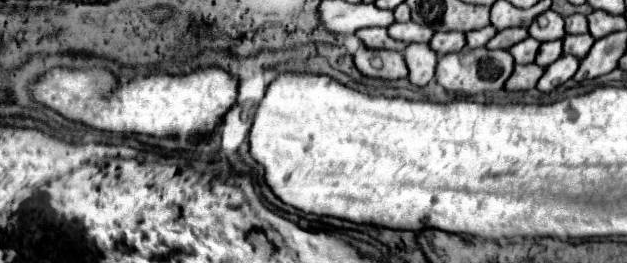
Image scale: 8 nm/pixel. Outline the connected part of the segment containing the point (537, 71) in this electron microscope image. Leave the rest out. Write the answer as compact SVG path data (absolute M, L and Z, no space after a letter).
M536 63L516 65L514 67L514 73L506 81L504 89L506 91L528 91L528 89L536 87L536 83L542 77L542 73L544 73L544 69L540 65L536 65Z

